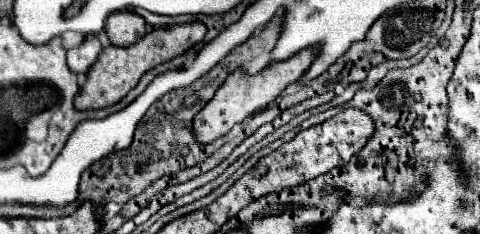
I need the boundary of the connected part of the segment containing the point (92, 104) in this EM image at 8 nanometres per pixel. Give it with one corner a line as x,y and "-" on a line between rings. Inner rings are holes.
191,22
191,24
183,24
183,26
153,30
145,38
141,38
137,44
131,44
127,48
117,48
117,46
103,48
97,62
89,68
83,88
75,96
75,108
77,110
97,110
97,108
107,108
107,106
117,104
129,90
133,90
137,86
139,78
147,70
185,54
191,46
195,46
197,42
203,40
205,32
207,32
207,28
201,22

